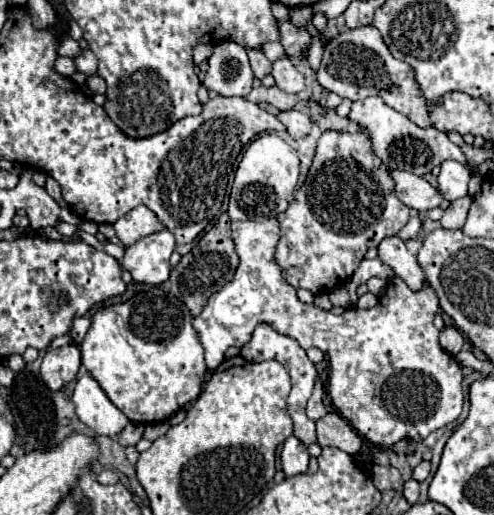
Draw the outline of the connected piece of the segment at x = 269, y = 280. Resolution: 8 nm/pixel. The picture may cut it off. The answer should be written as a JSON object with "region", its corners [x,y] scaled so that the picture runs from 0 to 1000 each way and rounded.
{"region":[[[543,425],[530,433],[522,429],[470,433],[470,464],[486,495],[486,515],[478,522],[478,534],[466,550],[457,550],[445,565],[437,565],[421,581],[421,592],[389,627],[413,674],[421,717],[437,717],[449,705],[449,685],[462,674],[470,670],[490,674],[494,666],[506,662],[510,643],[526,627],[543,627],[555,643],[595,654],[615,680],[640,674],[668,689],[664,767],[676,790],[684,794],[684,802],[745,856],[773,868],[789,868],[810,852],[846,856],[866,849],[874,837],[927,814],[939,786],[939,759],[935,759],[939,728],[927,701],[907,682],[899,682],[887,666],[891,643],[874,631],[874,623],[879,612],[891,604],[891,588],[879,561],[862,557],[858,565],[838,569],[810,538],[798,538],[785,546],[781,569],[765,581],[765,592],[757,592],[753,600],[741,604],[709,600],[696,612],[676,612],[648,596],[603,584],[599,561],[575,546],[571,526],[555,507],[563,452],[567,445],[559,425]]]}

